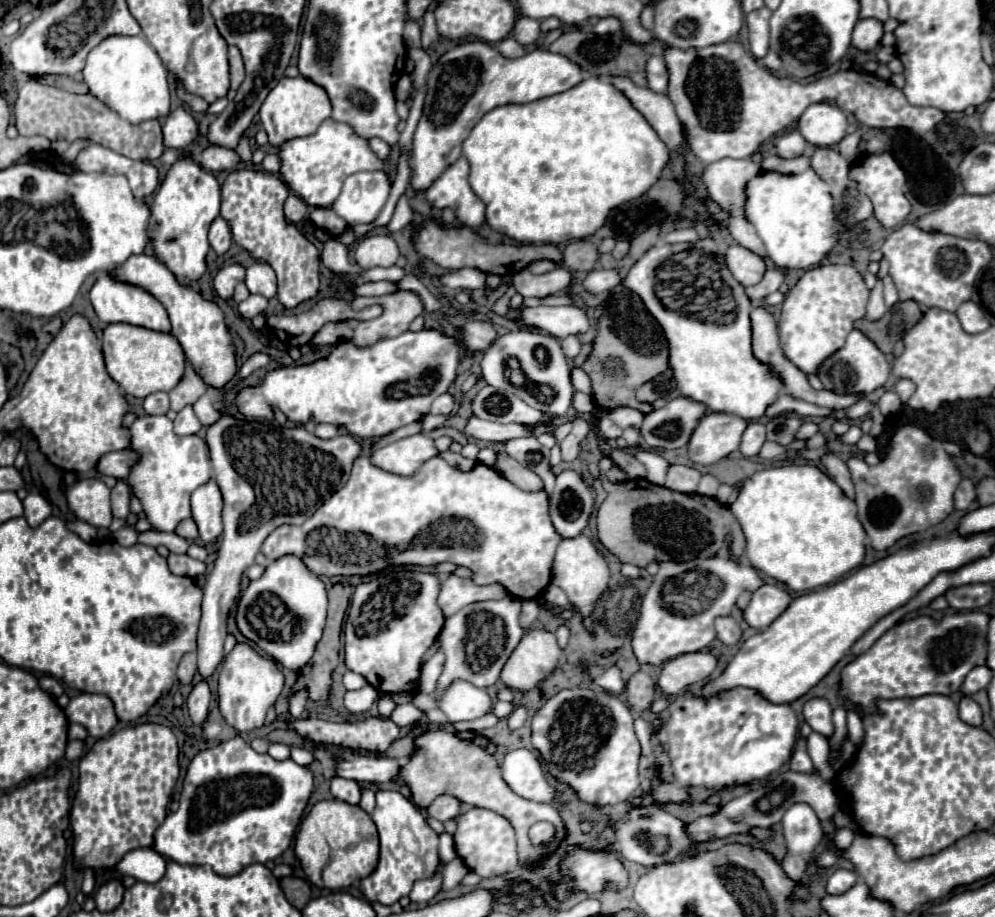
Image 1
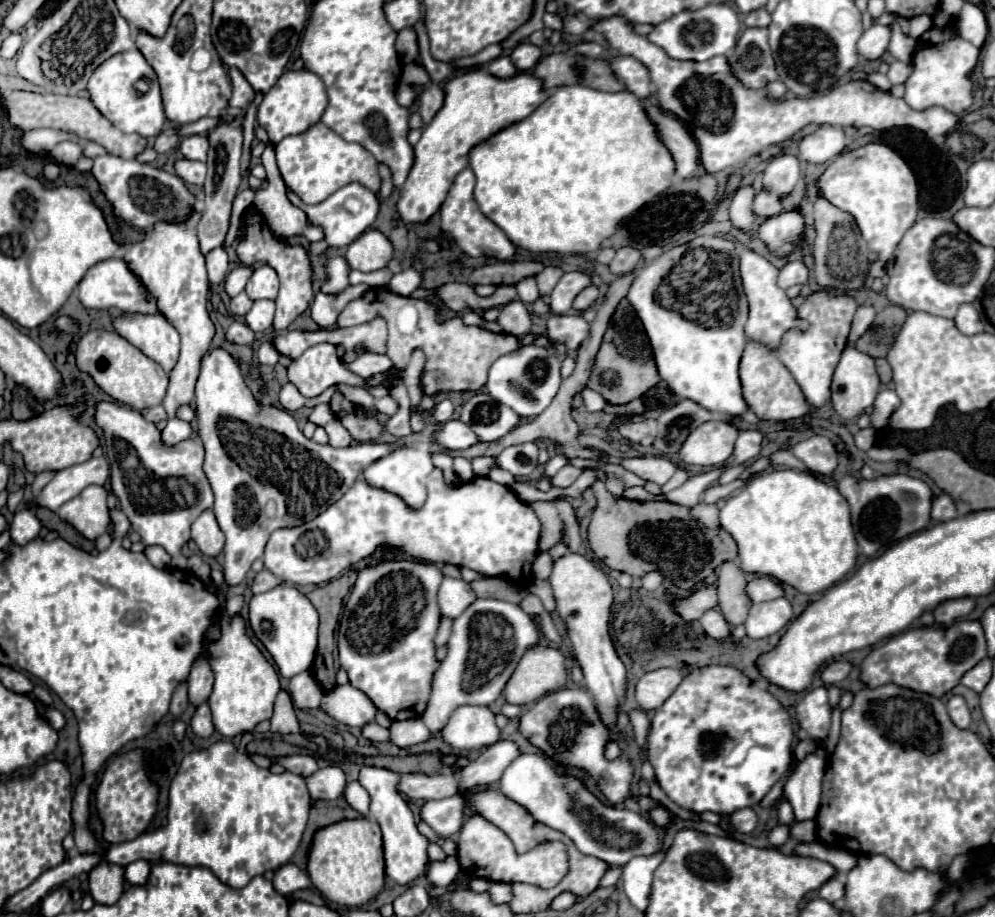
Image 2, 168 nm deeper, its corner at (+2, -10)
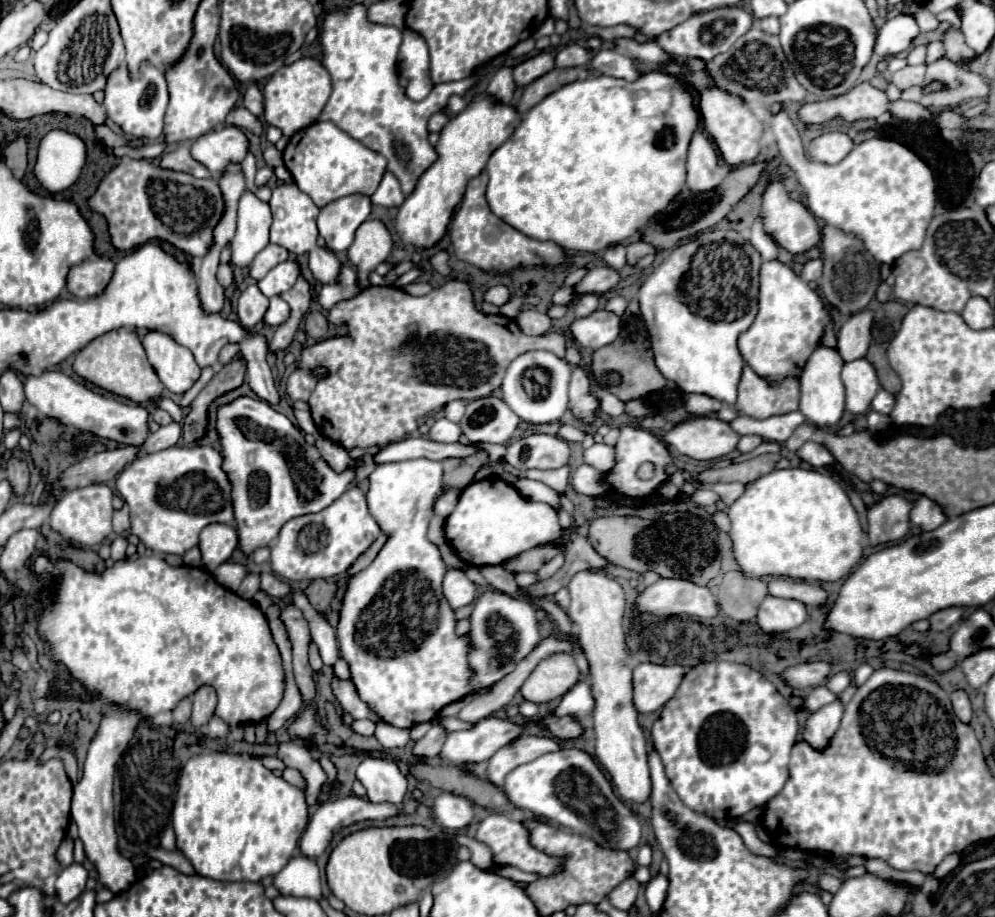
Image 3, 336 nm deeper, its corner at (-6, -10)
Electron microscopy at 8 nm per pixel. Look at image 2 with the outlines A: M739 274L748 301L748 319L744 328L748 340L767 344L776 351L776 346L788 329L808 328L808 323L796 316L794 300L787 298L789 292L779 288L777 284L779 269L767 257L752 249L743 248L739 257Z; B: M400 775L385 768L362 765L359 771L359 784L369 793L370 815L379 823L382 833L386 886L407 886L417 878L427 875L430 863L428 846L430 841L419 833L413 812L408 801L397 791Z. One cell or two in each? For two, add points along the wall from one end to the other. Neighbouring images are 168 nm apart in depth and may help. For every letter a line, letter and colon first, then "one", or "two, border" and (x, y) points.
A: one
B: one

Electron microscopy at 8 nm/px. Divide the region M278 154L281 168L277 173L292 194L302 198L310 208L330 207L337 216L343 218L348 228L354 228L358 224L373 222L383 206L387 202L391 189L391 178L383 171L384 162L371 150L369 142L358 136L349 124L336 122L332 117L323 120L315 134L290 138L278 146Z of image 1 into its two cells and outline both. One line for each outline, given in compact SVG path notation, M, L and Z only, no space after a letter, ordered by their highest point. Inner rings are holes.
M332 117L323 120L315 134L290 138L278 150L281 168L277 174L291 193L302 198L310 208L331 207L347 177L361 171L382 171L384 166L365 138L358 136L349 124L336 122Z
M361 171L351 174L330 207L343 218L348 228L373 222L387 202L391 178L385 171Z

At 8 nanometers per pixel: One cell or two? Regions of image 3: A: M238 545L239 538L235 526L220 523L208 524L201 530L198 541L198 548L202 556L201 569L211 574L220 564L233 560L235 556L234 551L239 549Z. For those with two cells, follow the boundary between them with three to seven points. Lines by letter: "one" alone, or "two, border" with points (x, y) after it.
A: one

